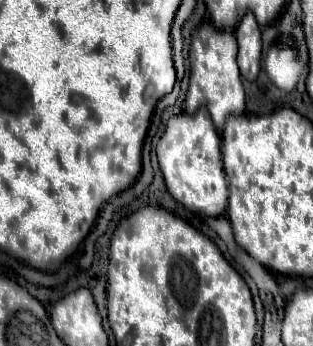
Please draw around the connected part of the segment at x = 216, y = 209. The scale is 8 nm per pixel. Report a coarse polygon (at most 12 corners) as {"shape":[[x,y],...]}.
{"shape":[[205,107],[169,117],[157,159],[193,213],[227,209],[221,141]]}

